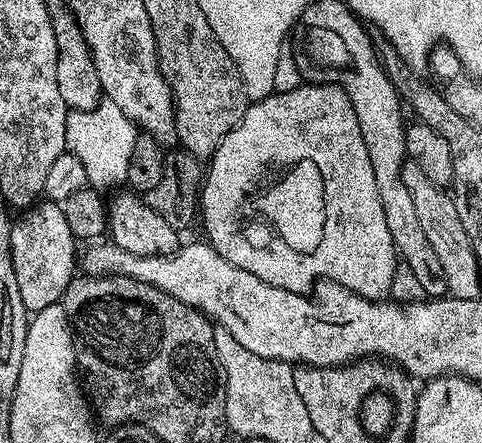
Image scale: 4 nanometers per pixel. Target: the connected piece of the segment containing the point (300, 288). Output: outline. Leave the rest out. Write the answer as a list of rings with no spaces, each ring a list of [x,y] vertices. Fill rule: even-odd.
[[[300,83],[297,89],[288,89],[285,93],[277,91],[271,97],[251,102],[240,122],[232,128],[230,135],[226,135],[226,139],[222,139],[222,143],[218,143],[207,162],[198,198],[198,217],[204,220],[203,236],[207,244],[212,245],[222,259],[234,263],[234,267],[242,267],[242,271],[250,271],[250,275],[258,275],[258,279],[262,279],[262,283],[270,283],[270,287],[308,293],[319,279],[333,281],[371,301],[387,298],[392,292],[398,254],[390,239],[390,230],[386,228],[386,211],[384,204],[378,200],[378,187],[374,187],[374,167],[370,167],[370,155],[366,155],[366,143],[362,143],[362,127],[358,127],[354,107],[350,107],[346,91],[336,85]]]

